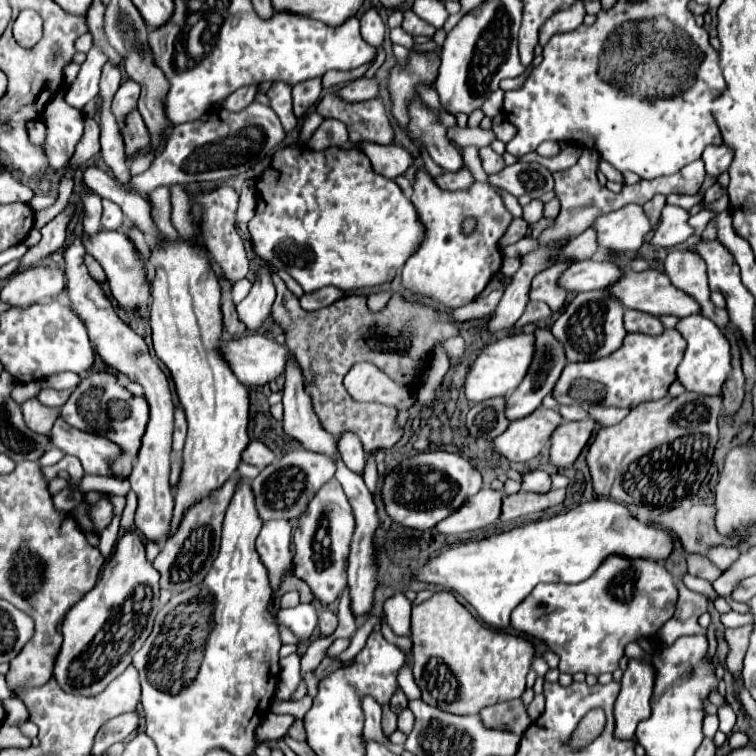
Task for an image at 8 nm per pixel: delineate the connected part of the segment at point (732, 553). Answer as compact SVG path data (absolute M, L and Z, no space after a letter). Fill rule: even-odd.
M711 546L707 550L707 558L715 566L721 566L721 570L725 570L737 556L739 556L739 548L735 546Z

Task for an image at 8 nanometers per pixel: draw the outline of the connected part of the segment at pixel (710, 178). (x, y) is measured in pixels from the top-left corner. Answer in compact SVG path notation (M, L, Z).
M723 142L723 144L709 144L703 152L703 162L705 162L705 182L703 182L703 190L707 190L709 186L713 186L717 182L717 176L721 172L725 172L729 168L733 160L733 150Z

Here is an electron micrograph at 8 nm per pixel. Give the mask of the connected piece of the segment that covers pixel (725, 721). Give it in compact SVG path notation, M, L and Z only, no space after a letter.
M728 702L718 708L718 718L719 730L728 735L733 729L737 719L737 715Z

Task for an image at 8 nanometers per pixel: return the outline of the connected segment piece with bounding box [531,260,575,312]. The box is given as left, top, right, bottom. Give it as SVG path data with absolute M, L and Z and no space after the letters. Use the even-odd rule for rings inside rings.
M565 260L565 262L557 262L553 264L549 270L541 272L535 280L533 280L533 294L531 300L541 300L545 304L549 304L549 308L553 312L557 312L567 298L567 290L559 286L559 276L573 264L575 260Z

